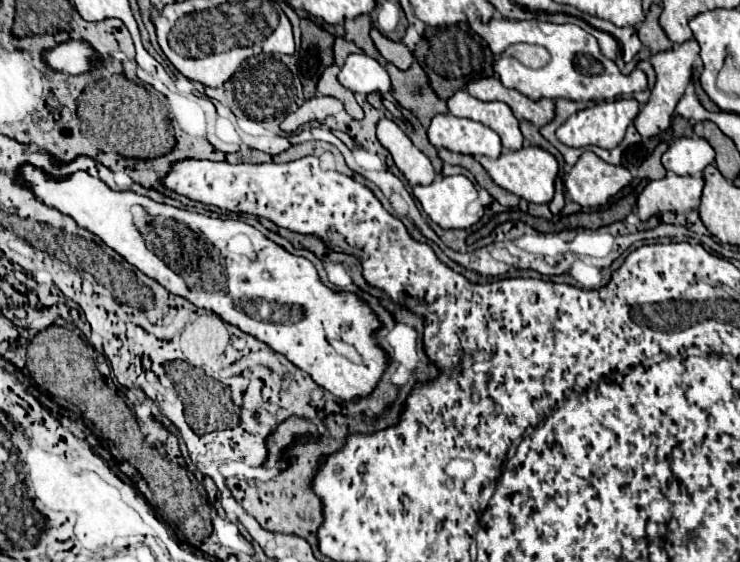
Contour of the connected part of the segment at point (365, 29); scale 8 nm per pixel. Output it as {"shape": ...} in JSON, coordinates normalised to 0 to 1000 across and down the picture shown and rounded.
{"shape":[[[488,27],[488,30],[480,30],[480,34],[469,34],[466,37],[466,69],[477,73],[491,94],[496,94],[499,101],[509,105],[515,116],[520,116],[523,109],[507,87],[504,73],[499,66],[499,52],[501,52],[501,37],[499,37],[496,27]]]}

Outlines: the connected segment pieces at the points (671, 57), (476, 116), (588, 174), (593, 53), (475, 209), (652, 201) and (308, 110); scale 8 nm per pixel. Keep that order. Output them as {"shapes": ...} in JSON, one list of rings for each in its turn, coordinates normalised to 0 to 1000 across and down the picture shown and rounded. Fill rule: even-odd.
{"shapes":[[[[934,69],[934,73],[926,73],[920,80],[909,80],[901,91],[891,91],[877,105],[885,130],[888,130],[888,148],[880,162],[880,173],[877,173],[874,187],[858,208],[858,230],[864,233],[864,240],[874,246],[885,244],[907,222],[909,194],[912,194],[918,173],[928,158],[928,148],[931,148],[931,137],[934,137],[934,119],[936,119],[936,109],[942,105],[942,98],[945,98],[945,80],[942,80],[939,69]]],[[[628,158],[618,162],[604,176],[607,201],[615,208],[631,208],[664,226],[680,254],[680,265],[704,265],[707,240],[701,233],[701,215],[688,194],[688,187],[677,180],[650,180],[634,169]]],[[[791,269],[761,315],[761,333],[764,351],[774,354],[785,368],[815,368],[853,319],[855,315],[845,297],[823,294],[801,269]]],[[[666,30],[655,48],[650,36],[645,34],[636,43],[636,50],[647,66],[653,66],[658,73],[661,87],[669,98],[674,98],[674,105],[669,105],[669,112],[666,112],[666,126],[674,133],[677,148],[688,158],[704,162],[715,176],[731,176],[731,173],[739,173],[739,176],[764,173],[764,176],[774,176],[774,180],[834,176],[839,169],[853,169],[853,165],[874,158],[874,137],[869,126],[858,123],[855,130],[842,133],[834,123],[834,116],[812,94],[807,69],[780,44],[772,44],[772,41],[750,44],[750,41],[728,37],[728,34],[691,37],[691,34],[669,34]],[[693,77],[734,80],[745,94],[745,109],[731,123],[707,119],[707,112],[701,112],[699,105],[680,98],[682,87]]],[[[591,311],[582,329],[561,329],[558,347],[566,354],[572,375],[599,407],[631,407],[653,383],[653,368],[645,361],[645,333],[628,311]]],[[[901,308],[896,319],[877,322],[861,351],[858,383],[866,393],[874,393],[885,379],[909,375],[928,379],[945,368],[950,336],[950,315],[920,315]]],[[[426,169],[426,173],[415,176],[399,201],[388,205],[380,219],[380,230],[385,237],[396,237],[409,219],[418,219],[423,212],[436,215],[445,205],[455,205],[461,194],[464,194],[464,183],[458,176],[442,173],[442,169]]]]}

